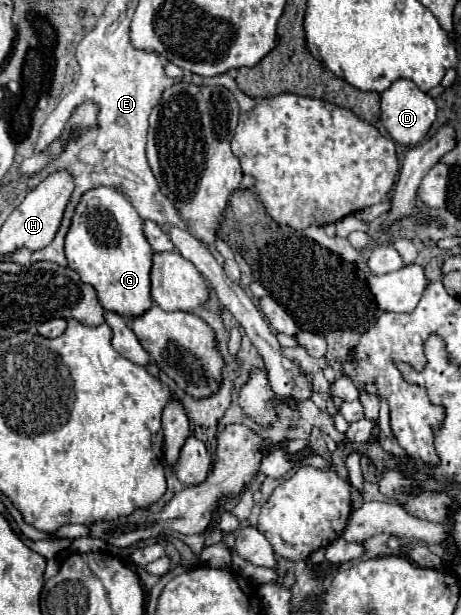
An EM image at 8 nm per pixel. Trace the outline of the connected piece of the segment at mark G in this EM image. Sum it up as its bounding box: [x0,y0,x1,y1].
[65,188,153,318]

